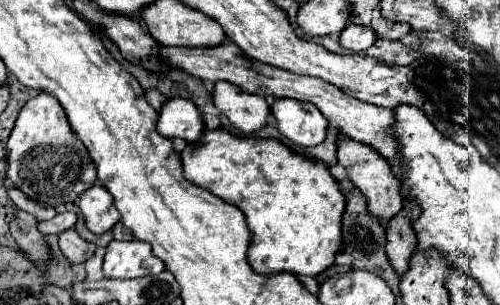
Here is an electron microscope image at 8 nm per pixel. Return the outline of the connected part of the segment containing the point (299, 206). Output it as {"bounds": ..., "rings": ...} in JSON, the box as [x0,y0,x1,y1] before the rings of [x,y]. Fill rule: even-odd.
{"bounds":[158,98,344,278],"rings":[[[170,98],[160,114],[158,114],[158,132],[166,138],[182,138],[186,142],[198,142],[190,148],[186,148],[180,158],[184,164],[184,176],[192,184],[212,192],[214,196],[222,198],[224,202],[230,202],[238,206],[252,230],[252,244],[248,250],[248,262],[254,272],[268,276],[278,272],[290,272],[294,276],[312,276],[316,278],[324,270],[328,270],[342,244],[342,214],[344,214],[344,196],[338,190],[338,182],[330,176],[324,162],[306,158],[302,154],[292,152],[288,146],[284,146],[278,140],[260,140],[260,138],[238,138],[232,136],[226,130],[206,130],[200,110],[194,106],[194,102],[186,98]]]}

